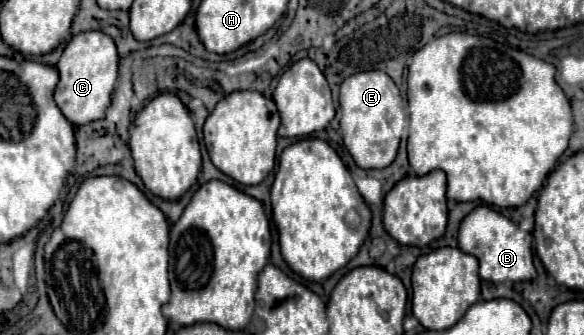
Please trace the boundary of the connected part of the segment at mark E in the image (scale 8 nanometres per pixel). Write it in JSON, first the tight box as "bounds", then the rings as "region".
{"bounds":[340,71,406,169],"region":[[[364,71],[350,75],[340,85],[340,129],[346,149],[362,169],[388,167],[398,151],[402,129],[406,125],[406,113],[402,97],[394,81],[384,71]]]}

